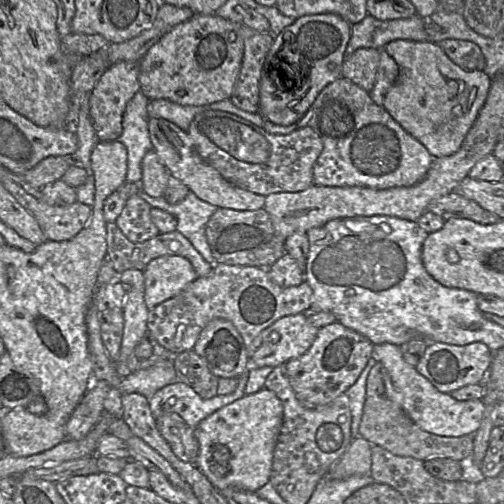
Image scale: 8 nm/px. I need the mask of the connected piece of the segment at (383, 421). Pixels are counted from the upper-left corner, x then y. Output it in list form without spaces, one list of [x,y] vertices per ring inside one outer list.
[[[376,362],[367,377],[359,435],[371,445],[380,446],[396,456],[412,457],[422,461],[431,457],[447,457],[467,463],[474,450],[473,435],[439,436],[424,431],[415,424],[404,411],[402,397],[394,387],[386,368],[380,362]]]

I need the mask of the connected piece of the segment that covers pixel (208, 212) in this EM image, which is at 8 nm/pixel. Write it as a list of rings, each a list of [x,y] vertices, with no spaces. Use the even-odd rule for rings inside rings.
[[[140,190],[139,196],[148,202],[152,208],[172,214],[177,220],[176,230],[185,236],[210,264],[218,262],[214,258],[206,238],[206,225],[218,207],[199,199],[189,191],[184,200],[178,204],[169,204],[164,197],[153,198]]]

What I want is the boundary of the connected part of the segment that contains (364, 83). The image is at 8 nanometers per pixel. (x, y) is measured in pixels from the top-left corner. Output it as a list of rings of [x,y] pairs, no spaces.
[[[359,48],[347,55],[342,65],[342,77],[369,93],[376,81],[380,50],[376,48]]]

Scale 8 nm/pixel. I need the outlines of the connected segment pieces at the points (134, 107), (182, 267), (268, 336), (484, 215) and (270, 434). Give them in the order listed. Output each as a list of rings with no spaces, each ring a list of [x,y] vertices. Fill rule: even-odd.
[[[138,91],[127,104],[123,116],[123,131],[119,140],[127,148],[127,181],[132,183],[141,184],[142,160],[148,151],[153,150],[148,130],[149,101],[141,91]]]
[[[174,255],[152,260],[143,272],[145,303],[149,310],[174,297],[198,278],[186,258]]]
[[[305,313],[278,319],[260,333],[261,345],[250,356],[250,368],[275,368],[295,360],[312,346],[318,331]]]
[[[456,193],[442,196],[432,201],[427,209],[445,221],[450,219],[469,219],[482,225],[495,224],[500,217],[483,209],[476,202]]]
[[[267,388],[222,407],[195,427],[199,453],[194,465],[211,484],[222,491],[228,487],[256,492],[270,481],[274,450],[283,423],[283,405]]]

